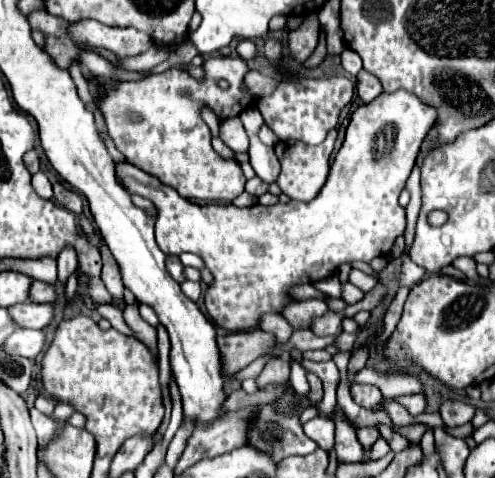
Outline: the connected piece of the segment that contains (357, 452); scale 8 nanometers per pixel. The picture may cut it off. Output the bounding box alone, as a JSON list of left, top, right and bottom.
[334,412,362,462]

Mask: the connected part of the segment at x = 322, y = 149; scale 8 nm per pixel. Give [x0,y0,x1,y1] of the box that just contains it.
[274,130,336,202]

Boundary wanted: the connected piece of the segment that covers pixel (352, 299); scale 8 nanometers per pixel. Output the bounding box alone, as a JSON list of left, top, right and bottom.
[342,282,364,304]

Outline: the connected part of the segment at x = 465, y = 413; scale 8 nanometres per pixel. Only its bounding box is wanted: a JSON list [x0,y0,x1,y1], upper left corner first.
[440,400,474,428]

